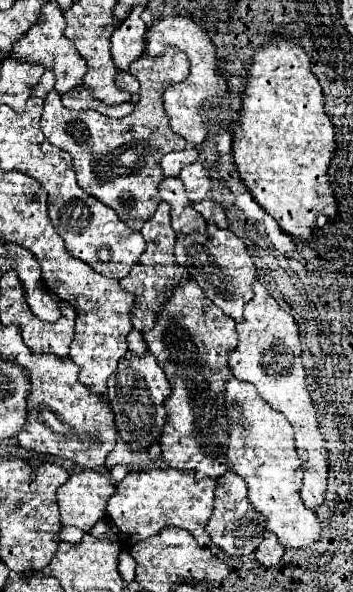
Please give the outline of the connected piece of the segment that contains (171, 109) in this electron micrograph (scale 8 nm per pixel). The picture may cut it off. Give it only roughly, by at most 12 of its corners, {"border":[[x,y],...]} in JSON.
{"border":[[190,18],[146,30],[146,52],[188,54],[190,74],[166,88],[170,126],[190,144],[206,138],[202,106],[228,94],[216,48]]}

